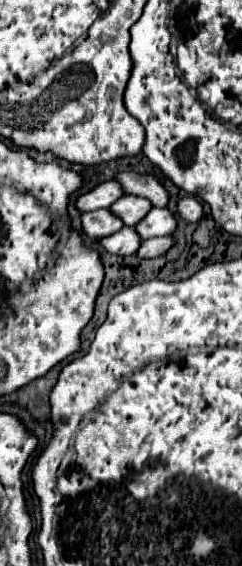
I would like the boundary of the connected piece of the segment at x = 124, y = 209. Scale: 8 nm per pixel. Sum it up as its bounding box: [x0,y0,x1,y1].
[111,196,153,226]

